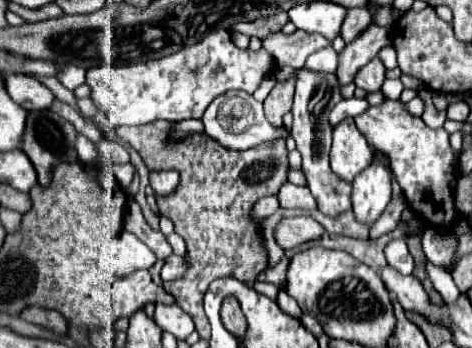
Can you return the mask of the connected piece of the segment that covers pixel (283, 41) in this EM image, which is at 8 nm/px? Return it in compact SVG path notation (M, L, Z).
M296 30L294 34L284 34L284 32L274 32L268 34L262 40L262 48L266 48L270 54L274 54L278 66L292 66L292 68L302 68L306 62L306 56L312 52L330 46L326 38L320 34L308 34L302 30Z

